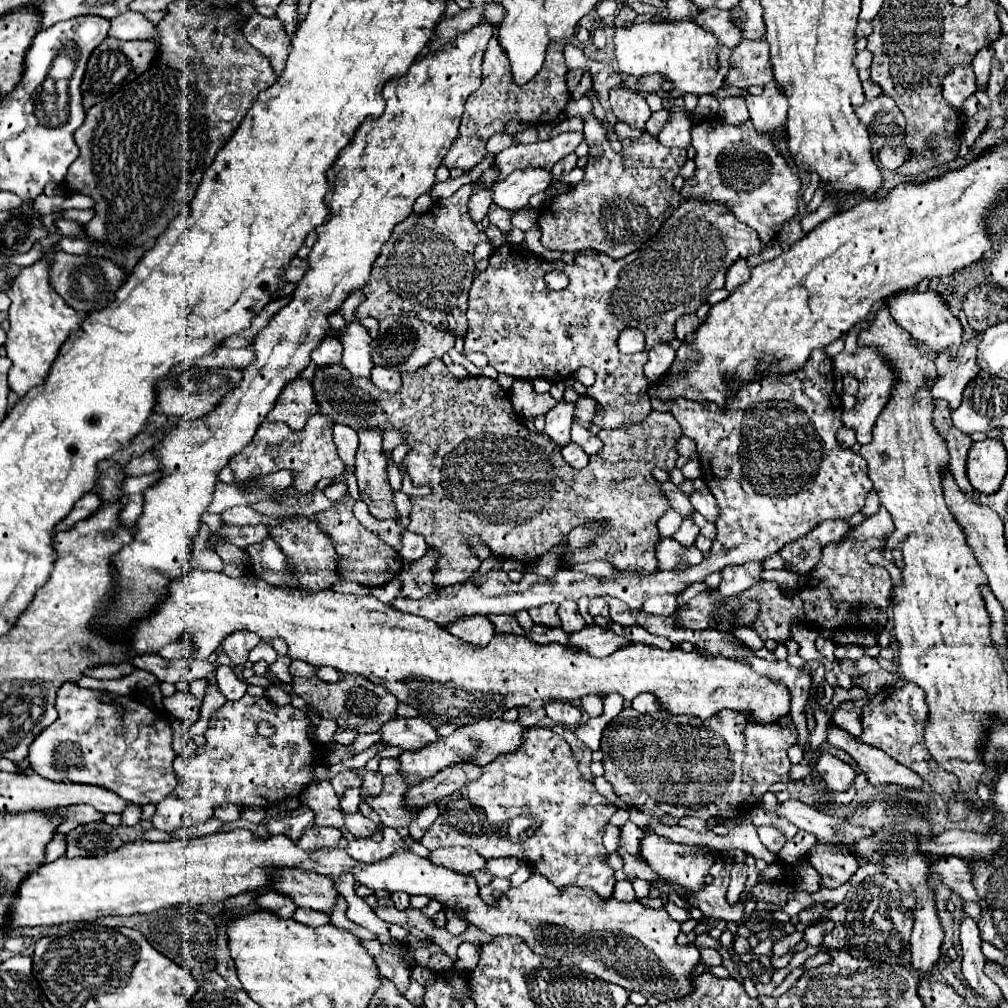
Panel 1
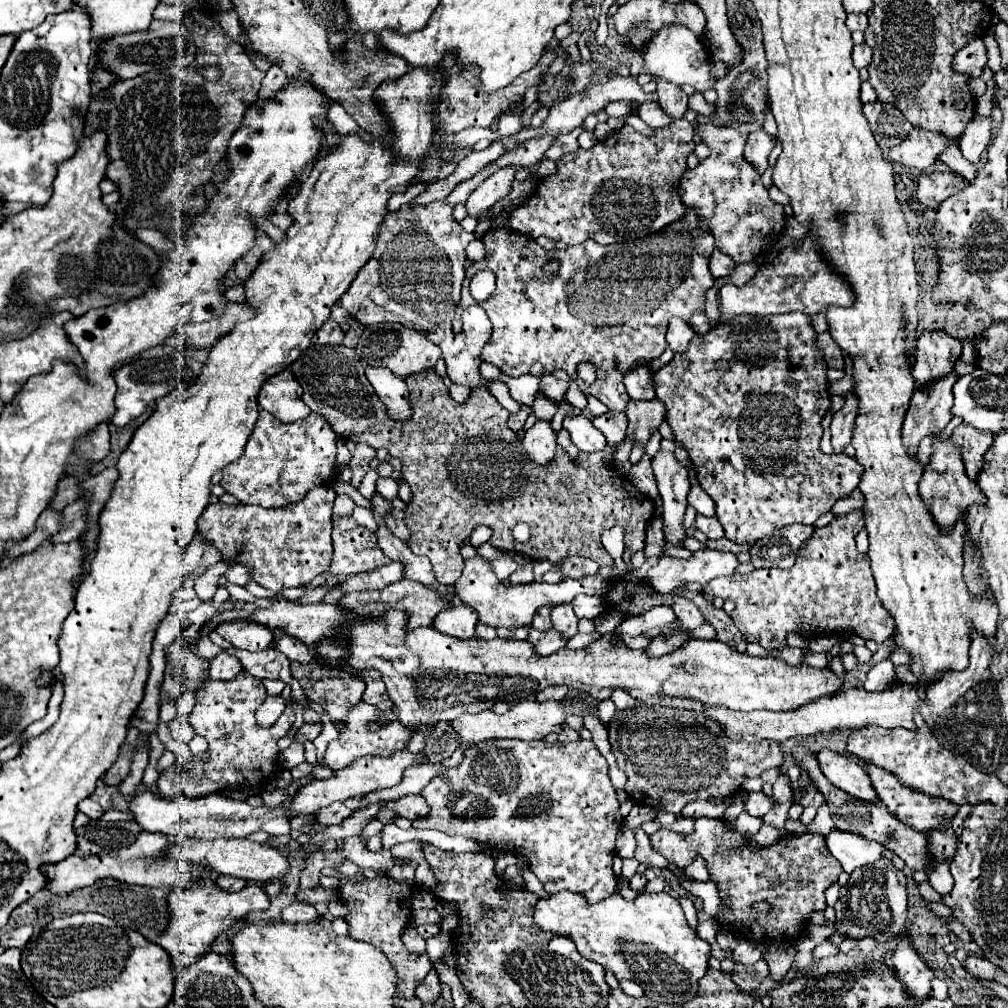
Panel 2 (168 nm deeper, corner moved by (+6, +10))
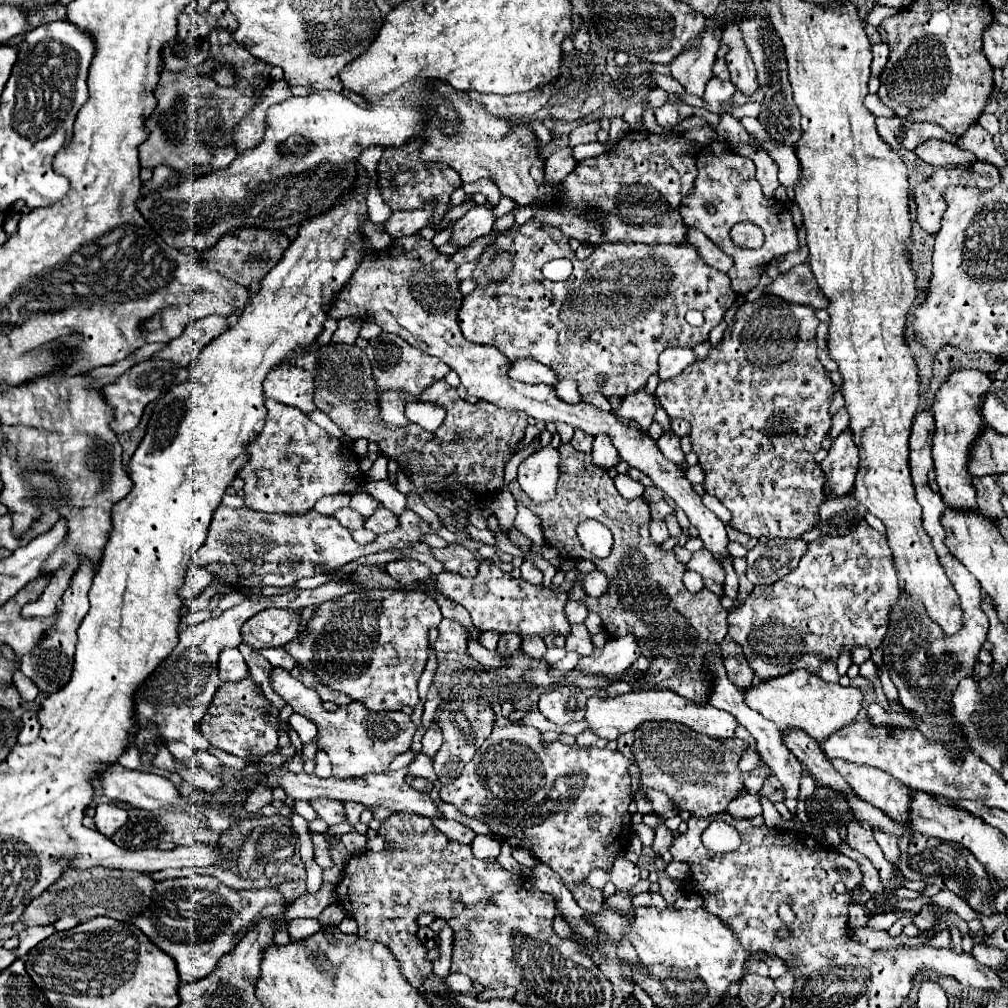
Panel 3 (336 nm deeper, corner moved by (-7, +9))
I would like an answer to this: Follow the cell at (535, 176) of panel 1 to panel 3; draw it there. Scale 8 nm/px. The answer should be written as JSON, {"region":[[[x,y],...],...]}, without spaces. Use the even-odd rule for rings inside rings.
{"region":[[[484,201],[478,203],[476,207],[472,207],[460,221],[456,221],[454,231],[452,231],[452,243],[456,243],[460,249],[466,247],[470,241],[474,241],[480,235],[490,233],[492,225],[494,225],[494,207]]]}

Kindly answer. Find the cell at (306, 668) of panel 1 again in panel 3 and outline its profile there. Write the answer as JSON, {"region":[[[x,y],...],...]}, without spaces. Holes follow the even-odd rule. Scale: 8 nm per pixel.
{"region":[[[322,749],[316,751],[316,769],[314,769],[314,773],[316,773],[318,777],[330,777],[330,775],[332,775],[328,755],[326,755],[326,751],[322,751]]]}

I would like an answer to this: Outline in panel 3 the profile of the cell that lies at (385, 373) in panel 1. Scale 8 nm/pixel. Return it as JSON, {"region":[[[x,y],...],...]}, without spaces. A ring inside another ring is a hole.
{"region":[[[388,389],[380,395],[380,407],[382,407],[382,417],[386,423],[392,425],[408,425],[410,419],[406,417],[406,405],[418,401],[418,397],[402,393],[402,389]]]}

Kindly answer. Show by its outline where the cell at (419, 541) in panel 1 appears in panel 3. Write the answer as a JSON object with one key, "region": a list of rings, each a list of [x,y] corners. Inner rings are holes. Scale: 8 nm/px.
{"region":[[[378,505],[376,511],[366,519],[364,523],[366,529],[370,529],[372,533],[380,535],[380,533],[392,533],[400,529],[400,521],[394,513],[390,513],[390,509],[386,509],[384,505]]]}

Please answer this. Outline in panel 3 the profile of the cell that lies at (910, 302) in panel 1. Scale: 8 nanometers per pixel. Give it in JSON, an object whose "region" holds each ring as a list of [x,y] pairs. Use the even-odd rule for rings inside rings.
{"region":[[[958,369],[948,375],[948,379],[936,391],[936,403],[932,407],[936,419],[936,431],[932,437],[932,459],[936,471],[936,483],[946,505],[956,509],[978,509],[974,501],[972,475],[968,473],[968,449],[976,435],[984,429],[982,417],[978,417],[978,401],[982,393],[990,387],[988,373],[980,369]]]}

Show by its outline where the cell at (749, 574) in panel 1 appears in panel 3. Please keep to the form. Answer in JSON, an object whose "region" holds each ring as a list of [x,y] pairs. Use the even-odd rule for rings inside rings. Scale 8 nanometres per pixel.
{"region":[[[700,549],[692,555],[692,559],[686,563],[686,571],[696,571],[704,579],[714,579],[716,583],[724,583],[724,575],[726,575],[720,561],[706,549]]]}

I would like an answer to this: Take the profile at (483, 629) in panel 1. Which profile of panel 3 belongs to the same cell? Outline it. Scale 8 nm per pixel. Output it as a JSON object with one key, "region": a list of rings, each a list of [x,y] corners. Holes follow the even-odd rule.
{"region":[[[444,619],[440,625],[438,625],[438,631],[440,631],[440,637],[436,641],[436,651],[456,651],[456,653],[464,653],[468,649],[468,641],[470,641],[470,631],[454,621],[454,619]]]}

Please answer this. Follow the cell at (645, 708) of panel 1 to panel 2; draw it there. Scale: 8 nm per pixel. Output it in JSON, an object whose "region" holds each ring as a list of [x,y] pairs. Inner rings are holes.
{"region":[[[621,688],[619,690],[613,690],[611,692],[611,700],[615,702],[615,706],[619,708],[619,710],[627,710],[627,708],[633,708],[637,702],[629,696],[629,694],[625,694]]]}

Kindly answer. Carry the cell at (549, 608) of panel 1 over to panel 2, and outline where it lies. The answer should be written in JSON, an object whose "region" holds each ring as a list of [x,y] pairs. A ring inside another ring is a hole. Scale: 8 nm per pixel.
{"region":[[[541,608],[537,614],[535,614],[535,620],[531,624],[531,628],[535,630],[541,630],[541,632],[549,632],[551,628],[551,608]]]}

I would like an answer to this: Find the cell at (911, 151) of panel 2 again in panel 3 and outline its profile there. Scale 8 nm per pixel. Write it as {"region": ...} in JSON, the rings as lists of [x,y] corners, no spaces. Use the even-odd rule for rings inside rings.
{"region":[[[978,123],[972,125],[972,127],[968,129],[968,133],[960,135],[958,141],[956,141],[956,145],[958,145],[960,149],[964,149],[964,151],[974,153],[980,161],[992,163],[992,165],[998,167],[998,169],[1000,169],[1002,165],[1006,165],[1006,157],[1002,155],[1002,151],[998,151],[998,149],[994,147],[992,135],[990,135],[988,131],[984,131]]]}

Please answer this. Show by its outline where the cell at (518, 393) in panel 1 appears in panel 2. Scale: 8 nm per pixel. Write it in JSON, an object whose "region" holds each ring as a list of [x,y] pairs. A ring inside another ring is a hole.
{"region":[[[537,396],[535,404],[533,404],[533,414],[537,420],[551,420],[557,412],[557,404],[553,400],[549,400],[547,396]]]}

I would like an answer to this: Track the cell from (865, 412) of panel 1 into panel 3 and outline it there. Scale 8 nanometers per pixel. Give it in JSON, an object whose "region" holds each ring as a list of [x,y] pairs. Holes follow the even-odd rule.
{"region":[[[850,429],[842,431],[834,439],[828,457],[820,465],[822,471],[826,473],[826,479],[830,481],[830,489],[834,489],[834,495],[850,493],[858,471],[858,447],[854,445]]]}

